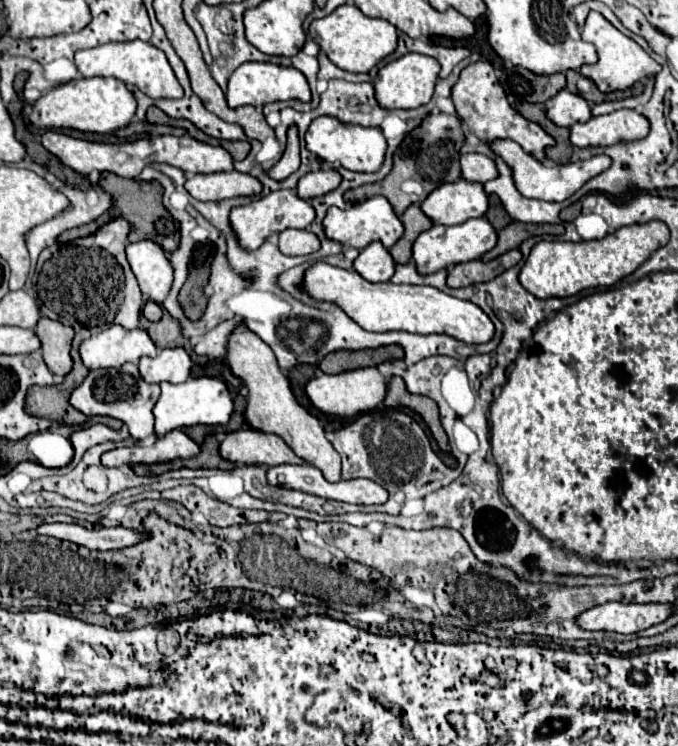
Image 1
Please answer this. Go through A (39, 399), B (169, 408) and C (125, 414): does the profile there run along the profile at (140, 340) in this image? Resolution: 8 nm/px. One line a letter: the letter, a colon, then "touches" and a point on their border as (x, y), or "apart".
A: touches (80, 354)
B: apart
C: touches (114, 367)

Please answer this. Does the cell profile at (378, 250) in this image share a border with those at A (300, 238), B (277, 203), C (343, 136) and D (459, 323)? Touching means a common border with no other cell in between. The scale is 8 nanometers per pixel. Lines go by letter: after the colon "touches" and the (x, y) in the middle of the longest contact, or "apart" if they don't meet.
A: apart
B: apart
C: apart
D: touches (367, 279)

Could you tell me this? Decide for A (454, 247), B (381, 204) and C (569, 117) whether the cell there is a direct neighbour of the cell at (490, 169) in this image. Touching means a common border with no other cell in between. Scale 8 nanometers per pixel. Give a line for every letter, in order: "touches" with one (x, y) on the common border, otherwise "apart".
A: apart
B: apart
C: apart

